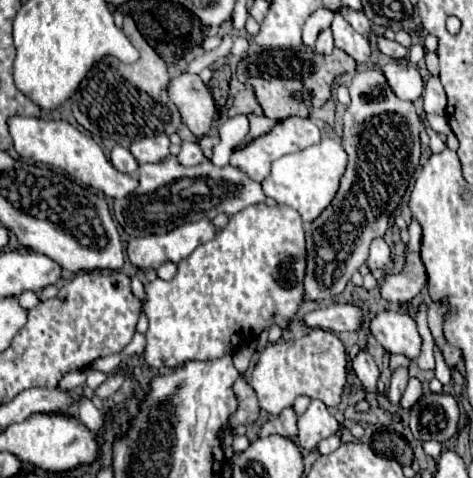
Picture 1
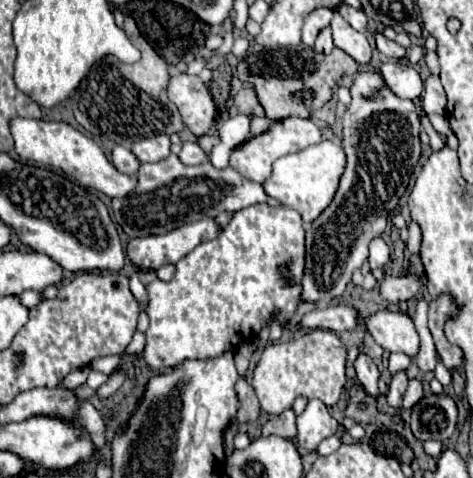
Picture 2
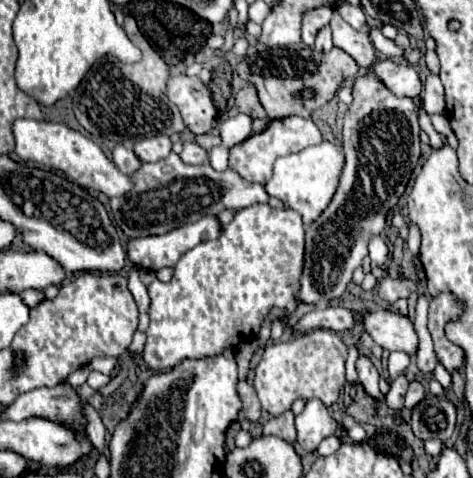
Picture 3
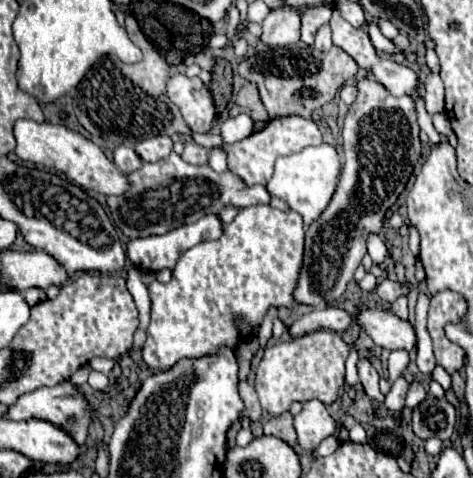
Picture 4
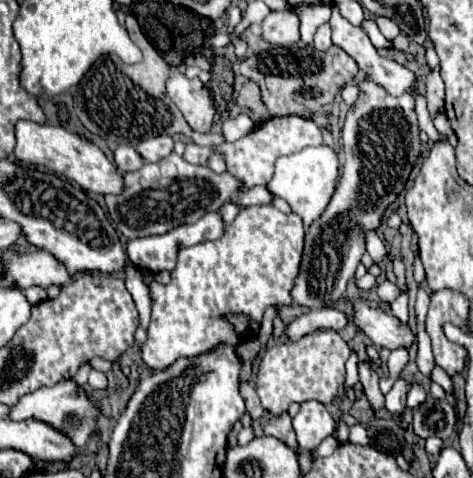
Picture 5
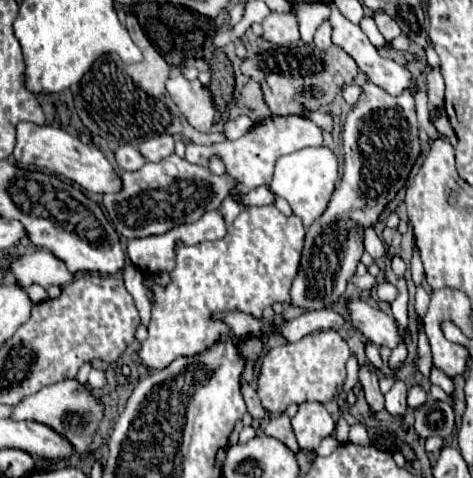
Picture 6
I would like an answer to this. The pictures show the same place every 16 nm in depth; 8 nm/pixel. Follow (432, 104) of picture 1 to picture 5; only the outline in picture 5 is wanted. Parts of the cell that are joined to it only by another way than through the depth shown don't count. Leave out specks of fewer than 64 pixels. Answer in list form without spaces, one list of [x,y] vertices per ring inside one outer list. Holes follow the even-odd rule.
[[[430,72],[426,78],[426,104],[430,114],[444,110],[444,82],[438,72]]]

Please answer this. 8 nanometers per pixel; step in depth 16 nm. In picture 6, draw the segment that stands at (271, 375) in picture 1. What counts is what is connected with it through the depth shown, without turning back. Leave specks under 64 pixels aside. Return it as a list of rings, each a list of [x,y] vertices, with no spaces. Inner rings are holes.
[[[320,330],[304,336],[298,342],[282,344],[270,348],[264,354],[258,372],[258,396],[268,412],[282,414],[292,402],[330,402],[336,398],[338,390],[346,380],[346,360],[350,358],[350,348],[336,330]]]

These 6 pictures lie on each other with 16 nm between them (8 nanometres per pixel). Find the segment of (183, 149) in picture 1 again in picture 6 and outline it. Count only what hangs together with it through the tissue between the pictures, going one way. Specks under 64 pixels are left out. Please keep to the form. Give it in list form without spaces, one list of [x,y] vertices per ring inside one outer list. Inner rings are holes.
[[[272,116],[272,118],[266,118],[258,124],[254,124],[254,128],[246,136],[242,136],[234,142],[224,140],[224,142],[212,144],[212,146],[198,146],[198,144],[188,142],[184,160],[188,160],[190,164],[208,166],[210,156],[218,154],[226,164],[226,172],[238,180],[236,190],[248,192],[256,186],[268,186],[268,180],[272,180],[274,162],[280,156],[298,152],[306,146],[320,146],[320,144],[322,144],[322,130],[312,120],[308,120],[304,116]]]

